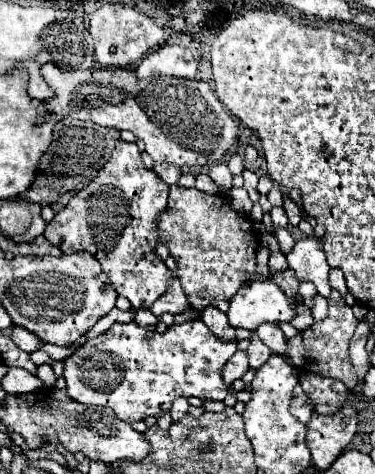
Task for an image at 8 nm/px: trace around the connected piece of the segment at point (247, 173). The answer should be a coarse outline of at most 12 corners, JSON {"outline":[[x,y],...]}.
{"outline":[[249,168],[241,174],[245,178],[245,190],[255,204],[259,200],[257,174]]}

